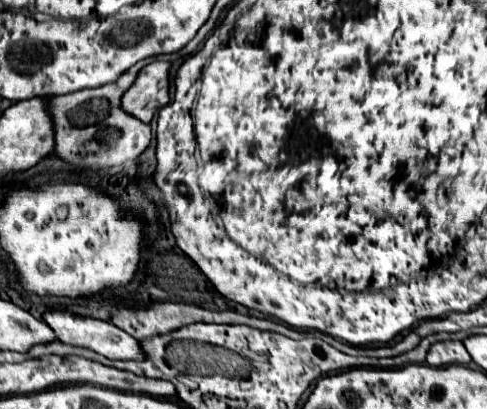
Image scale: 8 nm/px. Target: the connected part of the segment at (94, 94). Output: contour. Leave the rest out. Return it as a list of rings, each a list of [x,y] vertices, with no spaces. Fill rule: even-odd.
[[[139,62],[127,70],[117,82],[109,86],[89,88],[89,90],[77,90],[73,94],[57,96],[51,102],[51,114],[55,120],[55,154],[67,160],[75,166],[121,166],[125,162],[137,160],[151,142],[151,126],[133,118],[131,114],[125,114],[121,110],[121,94],[129,90],[133,80],[137,78],[141,66]],[[119,134],[117,140],[111,136]]]

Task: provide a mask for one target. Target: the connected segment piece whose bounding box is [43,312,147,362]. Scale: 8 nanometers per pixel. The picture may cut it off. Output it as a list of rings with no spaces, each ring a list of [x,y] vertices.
[[[47,312],[43,318],[51,326],[51,330],[57,334],[59,342],[63,342],[63,344],[73,344],[73,346],[83,346],[83,348],[95,350],[95,352],[103,354],[105,358],[109,358],[109,360],[135,360],[135,362],[141,362],[141,360],[147,358],[141,344],[111,322],[103,322],[103,320],[97,320],[97,318],[75,316],[75,314],[69,314],[69,312]]]

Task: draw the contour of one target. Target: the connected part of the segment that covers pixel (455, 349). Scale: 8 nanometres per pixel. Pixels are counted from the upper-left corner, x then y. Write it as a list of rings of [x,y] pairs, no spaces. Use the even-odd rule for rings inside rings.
[[[445,340],[431,346],[427,354],[429,366],[447,366],[447,364],[469,364],[471,356],[459,340]]]

